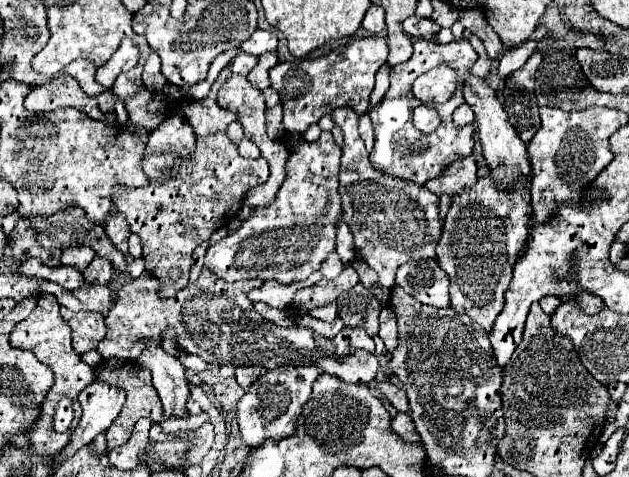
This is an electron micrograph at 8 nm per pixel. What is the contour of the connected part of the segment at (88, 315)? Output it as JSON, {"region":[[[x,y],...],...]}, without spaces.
{"region":[[[60,307],[60,314],[72,329],[72,347],[78,355],[96,349],[107,333],[105,318],[101,313],[89,311],[74,313],[66,307]]]}

